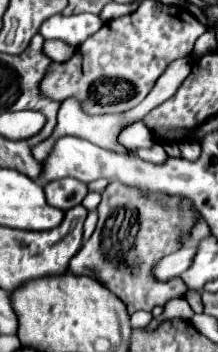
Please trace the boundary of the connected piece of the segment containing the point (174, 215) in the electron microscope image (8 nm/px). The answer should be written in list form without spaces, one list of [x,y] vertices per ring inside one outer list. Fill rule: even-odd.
[[[114,181],[102,191],[96,231],[72,257],[70,271],[102,283],[126,303],[130,313],[138,309],[152,311],[156,305],[184,297],[186,285],[180,277],[158,281],[152,277],[152,267],[162,257],[186,247],[196,223],[198,211],[186,197],[178,197],[176,205],[166,205],[162,197],[148,195],[136,187],[126,187],[124,183]]]

